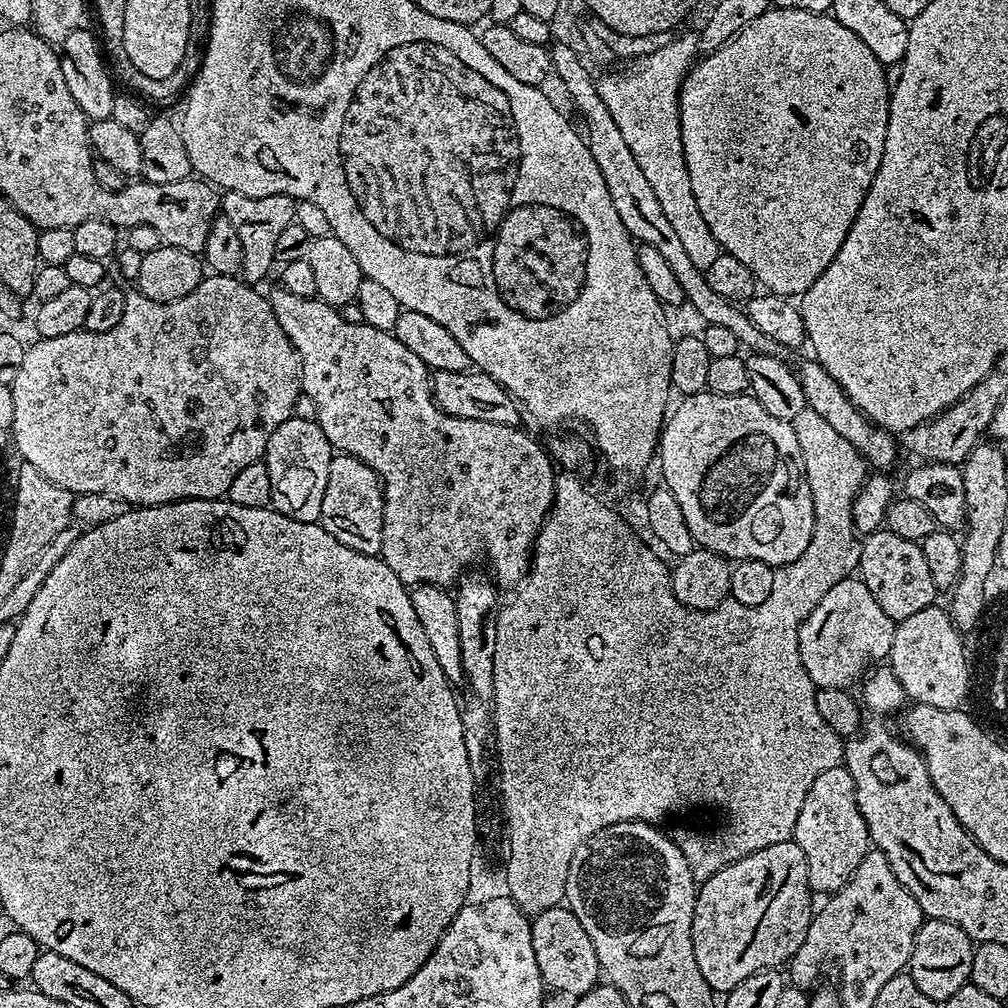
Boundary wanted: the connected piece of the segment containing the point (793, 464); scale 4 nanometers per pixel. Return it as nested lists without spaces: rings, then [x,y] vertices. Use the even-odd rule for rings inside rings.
[[[702,391],[693,396],[685,396],[679,401],[681,404],[671,409],[670,415],[664,421],[664,428],[660,432],[658,445],[658,464],[660,472],[664,475],[663,487],[678,498],[678,506],[682,506],[682,515],[686,517],[686,526],[690,526],[690,534],[697,545],[711,552],[724,556],[730,562],[741,560],[757,560],[766,562],[771,568],[777,569],[783,564],[794,562],[810,546],[810,538],[814,534],[814,498],[810,494],[810,482],[806,478],[806,466],[802,462],[802,446],[798,446],[798,434],[794,434],[794,426],[790,420],[774,418],[774,414],[766,414],[762,406],[751,394],[742,396],[727,396]]]

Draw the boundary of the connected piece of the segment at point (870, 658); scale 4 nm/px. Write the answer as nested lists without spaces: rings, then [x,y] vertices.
[[[849,578],[838,582],[838,586],[834,586],[834,590],[829,590],[826,598],[822,598],[818,606],[814,606],[810,618],[806,618],[806,622],[800,628],[798,650],[802,654],[802,666],[806,666],[806,674],[810,674],[817,688],[851,689],[856,679],[859,681],[873,666],[887,661],[890,646],[894,646],[896,626],[897,621],[892,620],[890,614],[882,610],[882,606],[878,606],[874,594],[870,594],[863,580]]]

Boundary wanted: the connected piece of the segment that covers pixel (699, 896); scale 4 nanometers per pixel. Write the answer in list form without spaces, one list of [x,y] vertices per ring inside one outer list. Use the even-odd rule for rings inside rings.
[[[795,839],[778,842],[774,846],[766,846],[766,850],[758,850],[754,854],[718,870],[718,874],[714,874],[709,880],[703,881],[696,893],[696,905],[694,906],[694,918],[692,919],[692,941],[694,942],[694,958],[698,962],[698,970],[702,970],[702,976],[706,978],[706,982],[711,986],[713,992],[727,994],[734,986],[738,986],[738,982],[750,978],[750,974],[758,974],[767,968],[780,968],[787,965],[791,961],[792,955],[802,946],[802,942],[806,942],[808,927],[814,915],[812,899],[814,899],[814,893],[812,883],[808,877],[806,854],[802,854],[802,846],[798,846]]]

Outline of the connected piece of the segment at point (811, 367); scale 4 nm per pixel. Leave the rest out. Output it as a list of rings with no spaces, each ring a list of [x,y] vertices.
[[[814,358],[807,359],[801,364],[800,368],[797,367],[796,373],[803,388],[804,397],[808,402],[808,407],[812,408],[816,414],[821,414],[822,418],[829,422],[838,434],[842,435],[842,438],[846,438],[855,449],[858,449],[865,461],[871,467],[872,465],[876,467],[873,469],[888,470],[884,468],[890,467],[895,462],[898,454],[897,437],[884,428],[873,424],[867,416],[862,415],[858,408],[850,402],[845,391],[838,386],[838,382],[830,377],[829,372]]]

